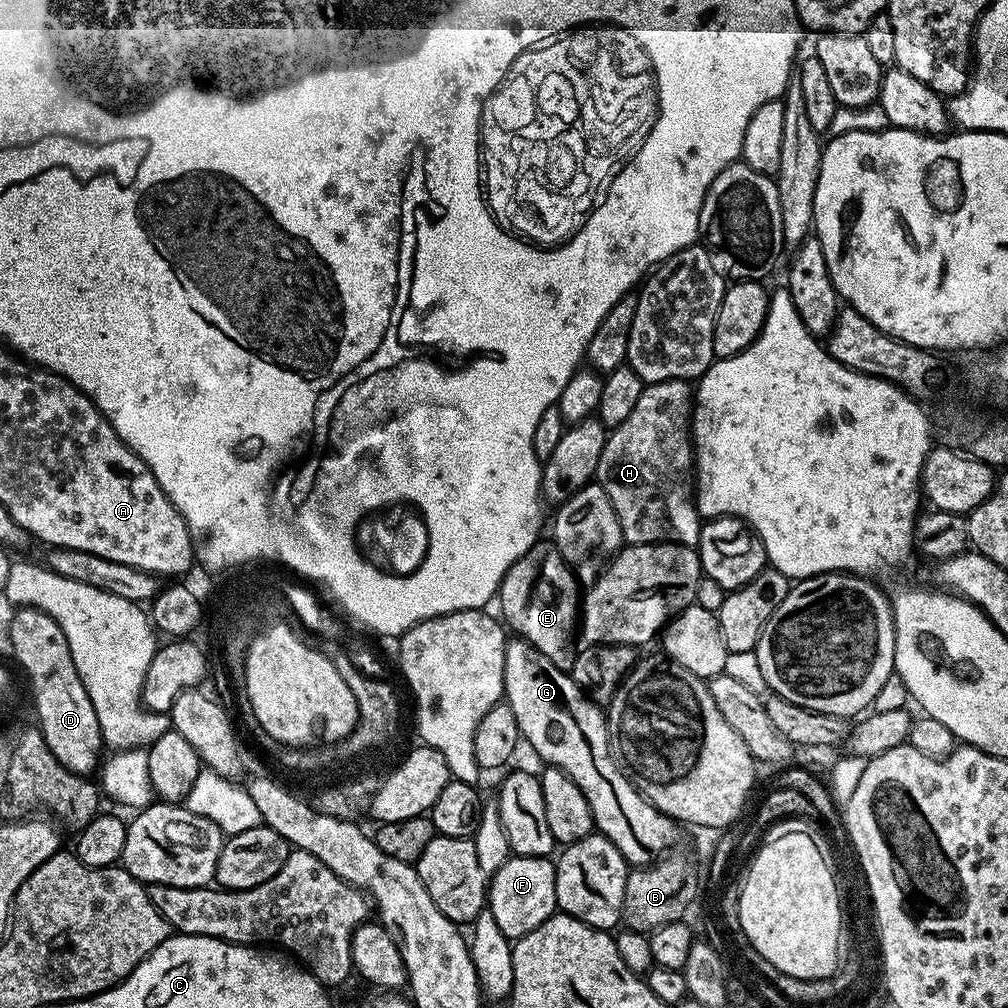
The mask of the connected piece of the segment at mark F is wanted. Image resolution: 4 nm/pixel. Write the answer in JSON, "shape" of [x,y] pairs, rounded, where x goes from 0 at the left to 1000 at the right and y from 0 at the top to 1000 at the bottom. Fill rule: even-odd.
{"shape":[[[508,847],[494,864],[486,869],[484,896],[495,923],[504,934],[518,932],[526,923],[534,923],[553,904],[552,858],[542,849],[513,849]]]}

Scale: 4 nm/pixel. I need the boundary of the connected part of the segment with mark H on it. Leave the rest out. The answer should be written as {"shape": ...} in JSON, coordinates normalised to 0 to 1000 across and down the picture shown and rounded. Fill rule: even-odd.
{"shape":[[[662,377],[652,381],[640,381],[637,395],[629,399],[625,415],[603,430],[601,442],[597,442],[597,454],[593,454],[590,479],[601,486],[609,510],[613,510],[613,522],[619,531],[619,540],[679,540],[690,544],[694,538],[696,513],[690,505],[690,477],[688,475],[688,445],[685,414],[688,404],[688,385],[681,377]]]}

